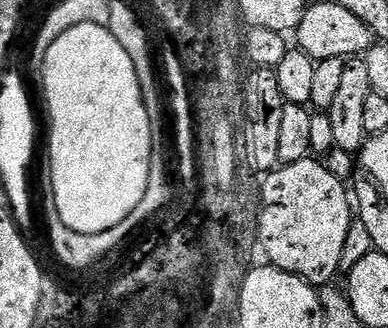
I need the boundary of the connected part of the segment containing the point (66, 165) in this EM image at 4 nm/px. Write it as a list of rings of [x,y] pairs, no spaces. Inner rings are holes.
[[[83,23],[74,25],[74,29],[66,29],[66,33],[62,33],[62,37],[54,41],[54,45],[50,45],[50,49],[44,55],[42,70],[44,70],[44,99],[48,102],[48,119],[52,122],[52,128],[48,131],[48,159],[52,162],[51,202],[58,209],[60,220],[78,233],[93,235],[102,233],[106,229],[114,229],[114,225],[118,225],[126,217],[130,217],[130,213],[134,213],[138,201],[142,201],[148,182],[150,182],[152,130],[150,117],[146,113],[146,105],[142,101],[142,89],[138,85],[138,73],[134,73],[134,61],[130,61],[126,49],[118,45],[118,37],[114,37],[114,33],[102,29],[102,25]]]

